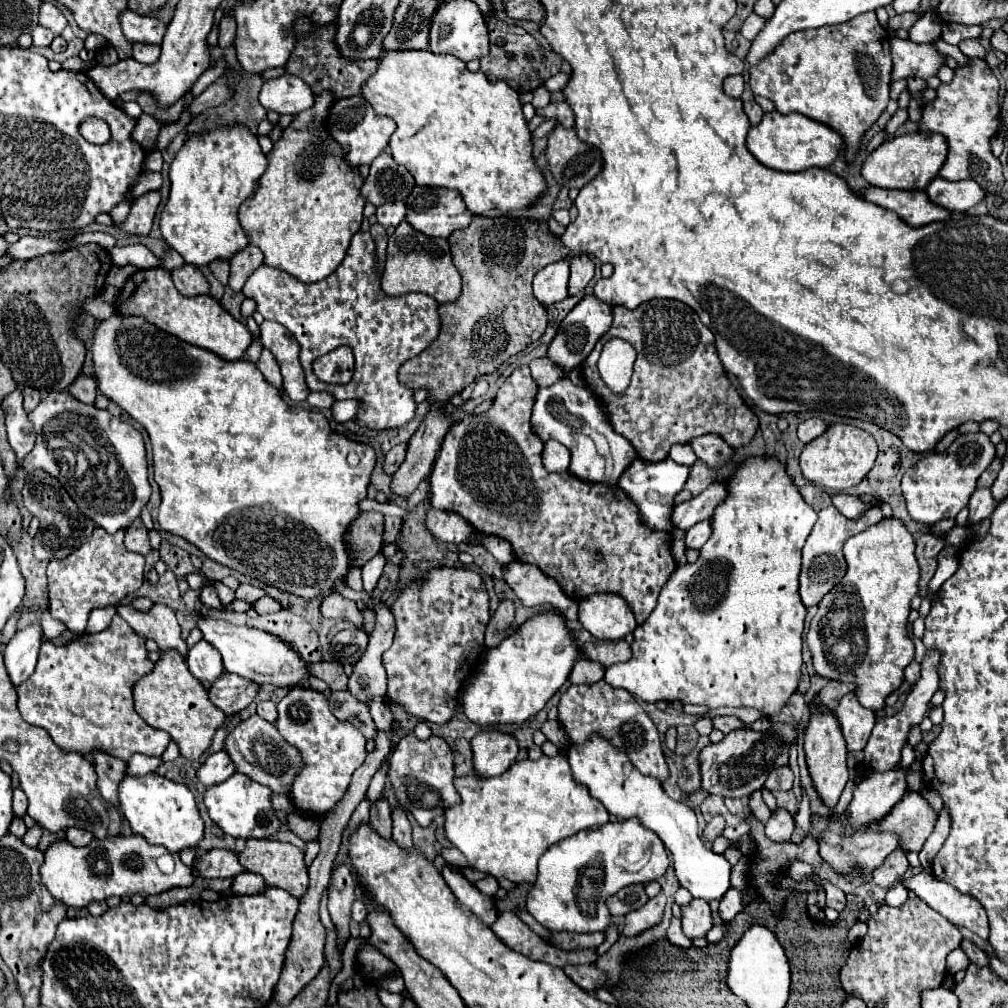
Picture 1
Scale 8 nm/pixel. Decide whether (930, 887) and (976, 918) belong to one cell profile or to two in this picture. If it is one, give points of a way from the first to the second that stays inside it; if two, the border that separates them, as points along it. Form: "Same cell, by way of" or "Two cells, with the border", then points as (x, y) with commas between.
Same cell, by way of (955, 901)

